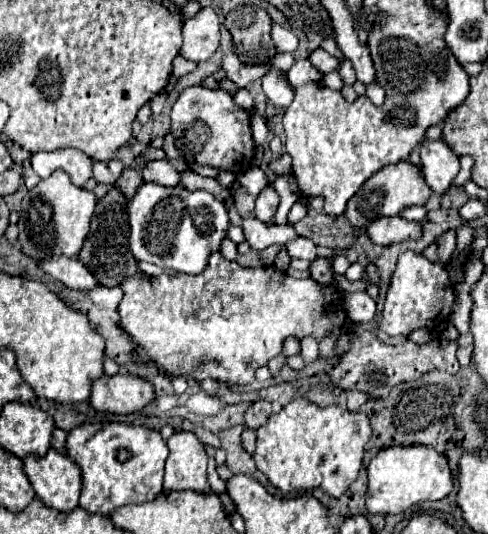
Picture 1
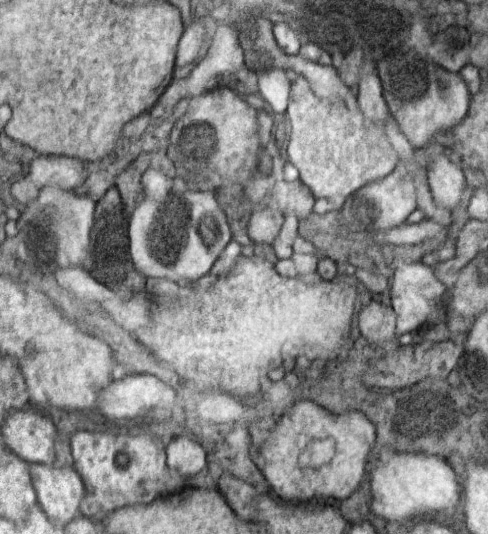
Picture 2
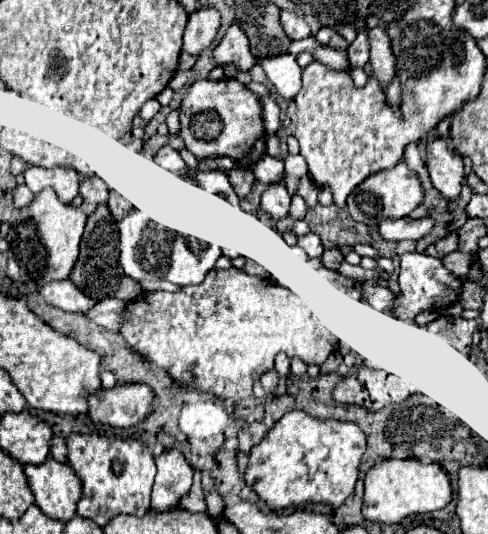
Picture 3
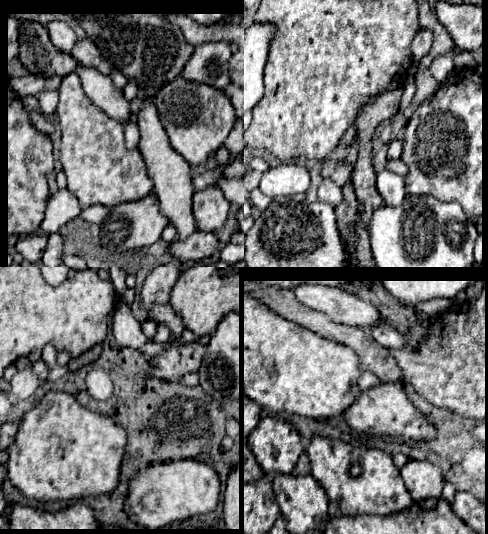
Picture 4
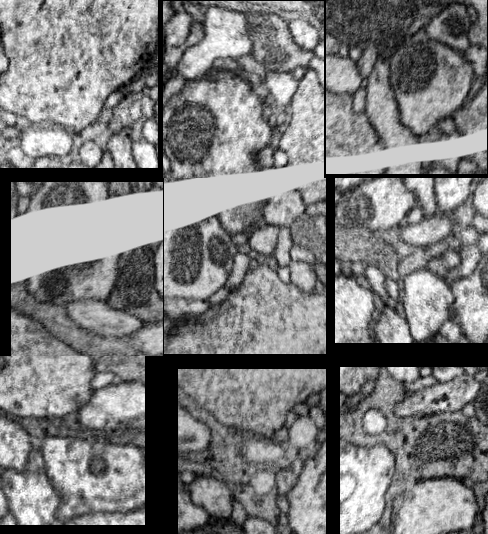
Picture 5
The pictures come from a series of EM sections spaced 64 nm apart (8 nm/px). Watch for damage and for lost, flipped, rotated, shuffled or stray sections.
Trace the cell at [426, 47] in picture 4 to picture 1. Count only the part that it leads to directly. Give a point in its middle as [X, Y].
[201, 40]

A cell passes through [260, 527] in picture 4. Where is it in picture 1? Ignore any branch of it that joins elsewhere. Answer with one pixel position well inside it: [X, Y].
[1, 477]

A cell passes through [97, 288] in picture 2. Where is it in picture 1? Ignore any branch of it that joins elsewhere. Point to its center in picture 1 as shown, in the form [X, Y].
[70, 272]

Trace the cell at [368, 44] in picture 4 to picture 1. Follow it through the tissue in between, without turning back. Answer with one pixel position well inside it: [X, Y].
[76, 68]

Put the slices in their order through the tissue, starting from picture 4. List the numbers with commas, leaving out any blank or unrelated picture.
4, 5, 2, 3, 1

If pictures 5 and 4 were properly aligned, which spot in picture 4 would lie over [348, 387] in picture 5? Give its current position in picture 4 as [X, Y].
[74, 345]

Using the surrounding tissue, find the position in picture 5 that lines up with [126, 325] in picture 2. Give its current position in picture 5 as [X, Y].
[147, 348]

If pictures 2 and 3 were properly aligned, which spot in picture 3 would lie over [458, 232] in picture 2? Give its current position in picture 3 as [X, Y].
[460, 229]

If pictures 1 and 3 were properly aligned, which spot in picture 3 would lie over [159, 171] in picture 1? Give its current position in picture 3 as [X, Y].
[170, 153]

